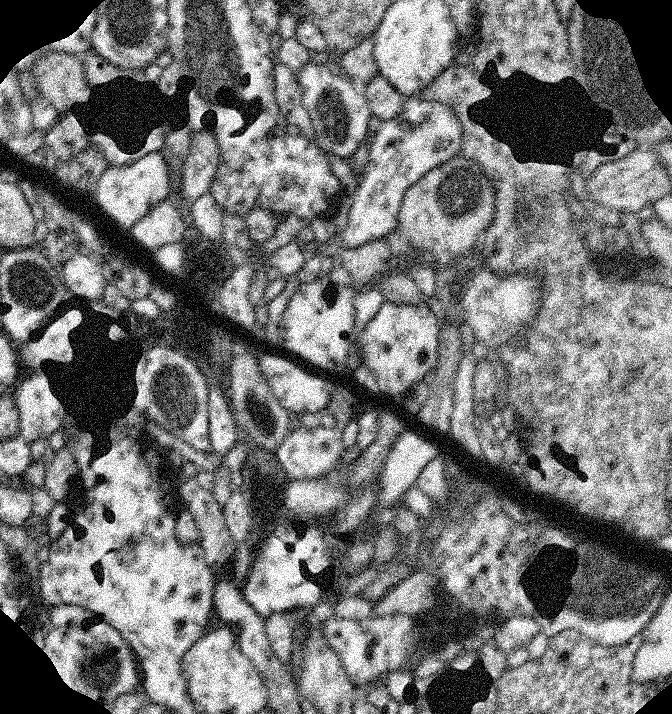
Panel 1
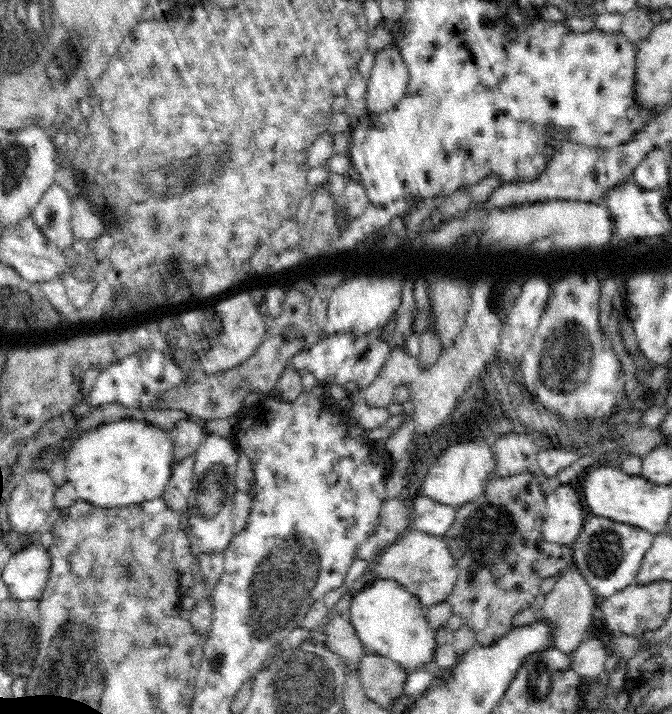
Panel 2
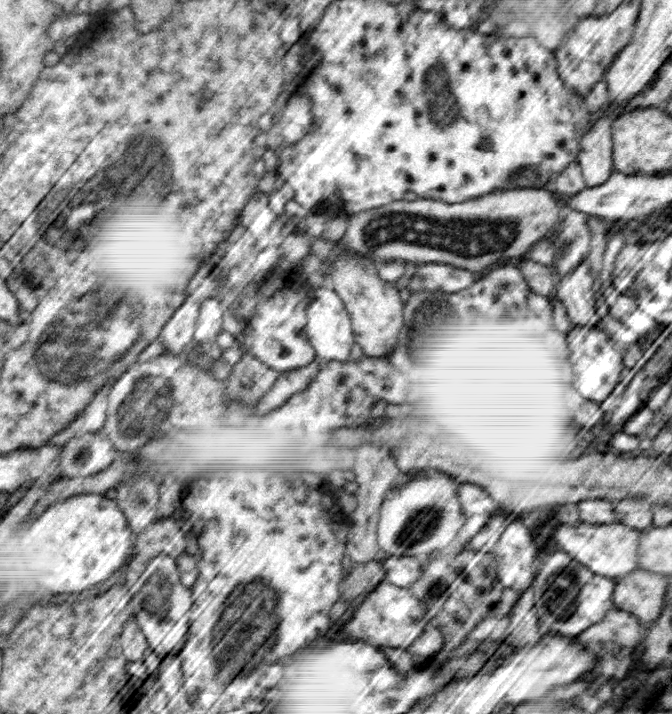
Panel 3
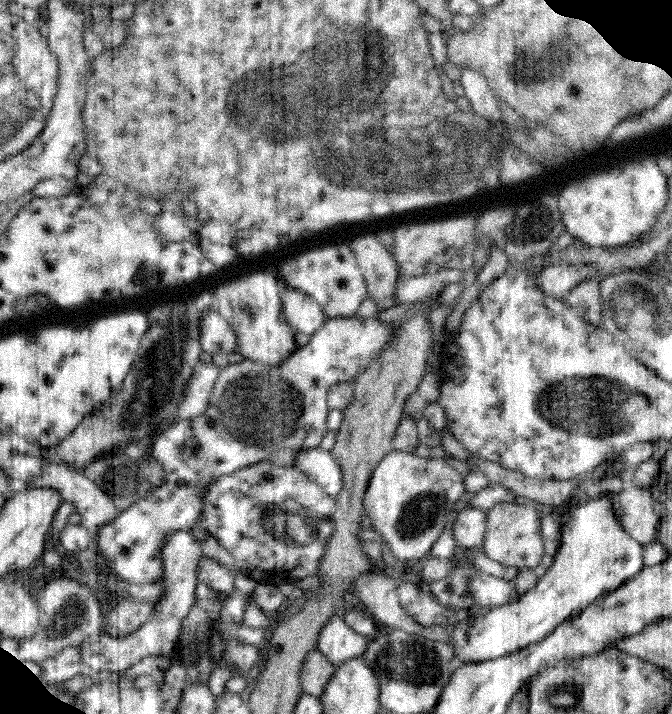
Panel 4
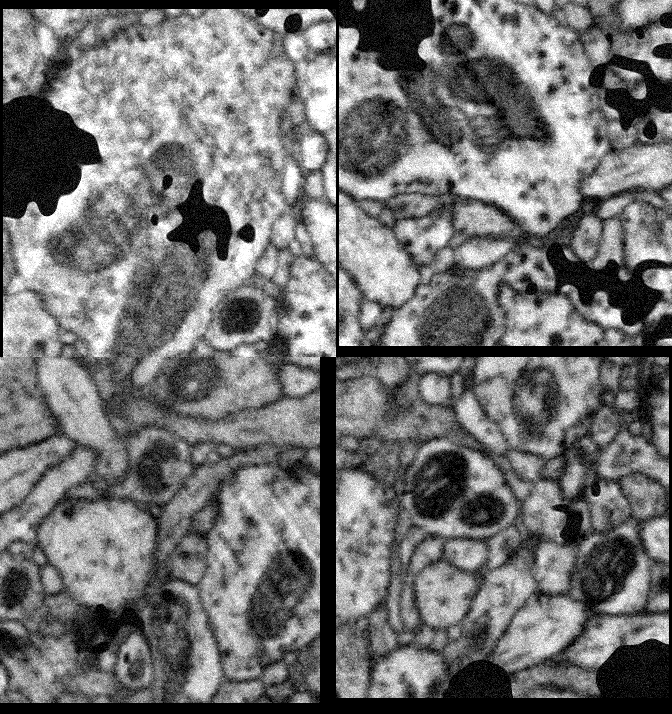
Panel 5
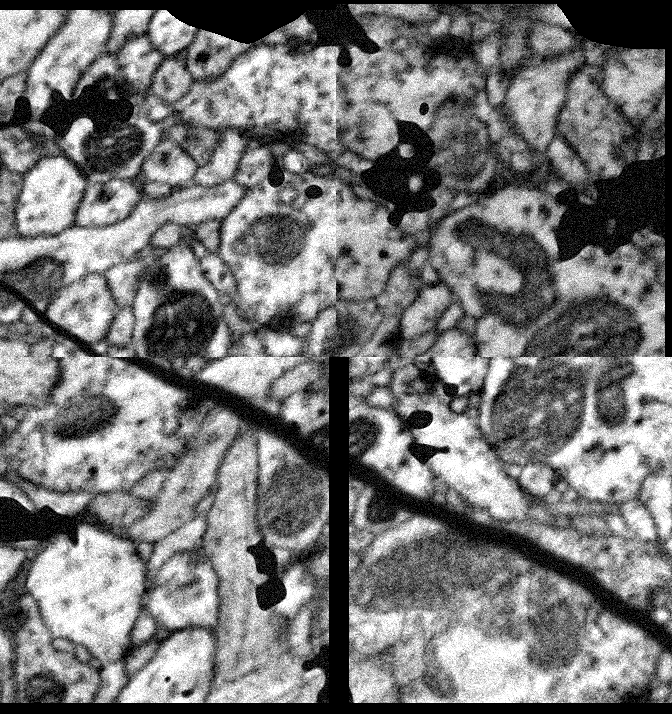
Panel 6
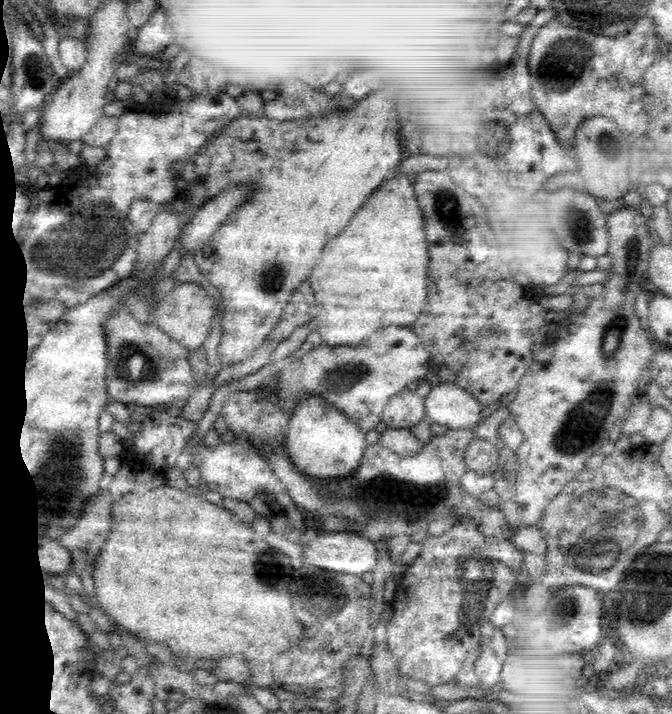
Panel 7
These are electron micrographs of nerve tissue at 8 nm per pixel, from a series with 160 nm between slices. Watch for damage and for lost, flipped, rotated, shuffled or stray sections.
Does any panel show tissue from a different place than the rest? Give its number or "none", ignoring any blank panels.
7

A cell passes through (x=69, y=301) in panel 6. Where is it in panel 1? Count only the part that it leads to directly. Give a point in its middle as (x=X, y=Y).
(x=126, y=193)

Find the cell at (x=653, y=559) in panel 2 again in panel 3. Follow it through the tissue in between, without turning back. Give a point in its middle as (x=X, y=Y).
(x=641, y=593)

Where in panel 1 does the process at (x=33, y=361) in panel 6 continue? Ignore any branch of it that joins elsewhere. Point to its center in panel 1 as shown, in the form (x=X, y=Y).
(x=58, y=77)

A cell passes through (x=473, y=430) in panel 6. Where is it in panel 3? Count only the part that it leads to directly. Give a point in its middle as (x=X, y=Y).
(x=375, y=307)

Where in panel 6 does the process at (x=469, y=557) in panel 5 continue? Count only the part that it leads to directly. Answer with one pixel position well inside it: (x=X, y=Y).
(x=121, y=280)

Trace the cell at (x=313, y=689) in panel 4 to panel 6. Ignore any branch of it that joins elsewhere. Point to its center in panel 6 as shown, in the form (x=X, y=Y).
(x=198, y=140)

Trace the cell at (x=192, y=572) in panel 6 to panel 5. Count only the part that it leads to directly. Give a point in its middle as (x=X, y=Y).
(x=73, y=399)

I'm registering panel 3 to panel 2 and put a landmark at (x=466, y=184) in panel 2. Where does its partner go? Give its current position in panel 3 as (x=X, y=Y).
(x=387, y=193)

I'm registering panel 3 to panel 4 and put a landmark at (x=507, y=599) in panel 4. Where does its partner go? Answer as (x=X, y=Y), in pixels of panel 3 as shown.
(x=463, y=636)

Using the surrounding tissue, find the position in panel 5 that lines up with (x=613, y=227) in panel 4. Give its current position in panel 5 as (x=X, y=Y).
(x=121, y=560)

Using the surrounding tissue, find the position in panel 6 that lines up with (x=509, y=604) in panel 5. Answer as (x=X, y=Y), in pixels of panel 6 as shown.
(x=66, y=249)

